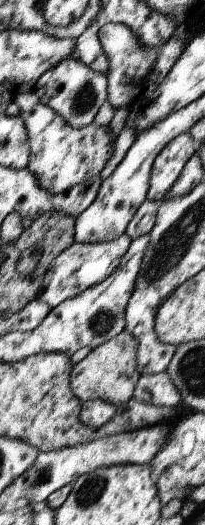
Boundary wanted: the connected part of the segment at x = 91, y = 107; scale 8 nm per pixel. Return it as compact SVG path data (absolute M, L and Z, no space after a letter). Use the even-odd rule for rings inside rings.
M71 55L55 65L55 68L43 73L35 83L33 93L41 103L51 107L74 129L81 128L94 121L99 108L108 99L108 80L105 74L92 71Z

